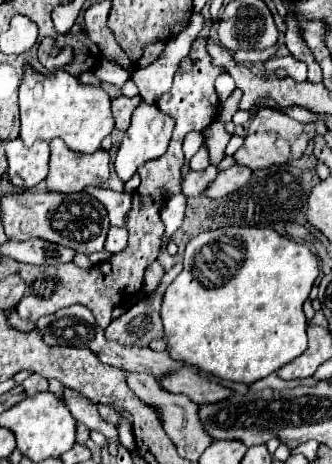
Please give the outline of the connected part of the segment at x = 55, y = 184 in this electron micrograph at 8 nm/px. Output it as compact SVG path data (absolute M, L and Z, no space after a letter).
M62 138L50 140L50 172L48 190L80 192L86 186L104 186L108 180L110 154L96 150L94 154L78 154L70 150Z

